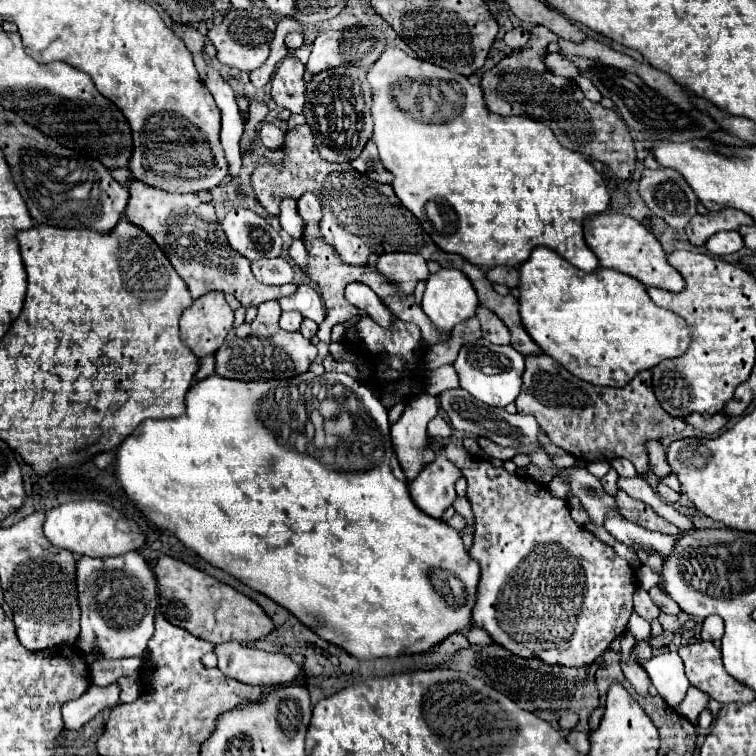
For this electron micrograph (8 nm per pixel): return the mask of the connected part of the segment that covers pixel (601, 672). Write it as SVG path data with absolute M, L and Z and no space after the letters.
M606 650L602 654L602 666L596 670L596 688L600 692L600 696L604 698L606 690L610 684L614 682L624 682L624 674L622 674L622 660L620 660L620 652L614 650Z

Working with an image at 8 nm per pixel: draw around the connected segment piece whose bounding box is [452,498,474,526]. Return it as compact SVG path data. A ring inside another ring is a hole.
M456 498L456 504L452 504L454 506L454 510L466 520L466 524L474 524L474 514L472 514L472 510L470 510L470 502L466 500L466 498Z

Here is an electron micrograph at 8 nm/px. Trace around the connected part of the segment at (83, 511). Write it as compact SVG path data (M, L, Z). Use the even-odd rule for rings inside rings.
M80 500L80 502L66 502L46 512L44 520L44 536L52 546L70 550L78 556L120 556L130 550L138 550L144 544L144 534L140 530L120 530L118 528L118 512L102 502L96 500Z

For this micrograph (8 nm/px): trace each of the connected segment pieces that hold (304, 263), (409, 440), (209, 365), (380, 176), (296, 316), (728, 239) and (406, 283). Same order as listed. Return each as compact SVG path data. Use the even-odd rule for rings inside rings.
M292 240L290 248L288 248L288 256L296 262L296 266L302 270L302 274L308 276L308 272L306 272L306 268L308 268L308 250L306 250L302 240Z
M422 392L408 402L398 422L390 426L394 452L408 480L414 480L416 472L428 466L428 462L424 462L424 452L430 448L426 426L436 414L438 414L436 396Z
M208 354L204 358L200 358L200 370L196 372L196 380L202 380L204 376L210 376L214 372L214 356Z
M368 142L362 150L362 154L350 162L358 172L366 174L370 180L376 180L376 182L390 182L392 180L392 174L384 170L384 166L380 164L380 158L378 158L378 150L374 146L374 142Z
M282 312L280 316L280 326L288 332L294 332L300 328L300 322L302 322L302 316L300 312Z
M732 230L732 232L716 232L716 236L712 236L712 238L706 242L708 252L714 254L714 256L734 254L734 252L738 252L742 246L744 246L742 236L740 236L740 232L736 232L736 230Z
M392 252L378 258L376 270L388 278L400 294L412 294L416 284L428 280L430 270L422 256L406 254L406 252Z

